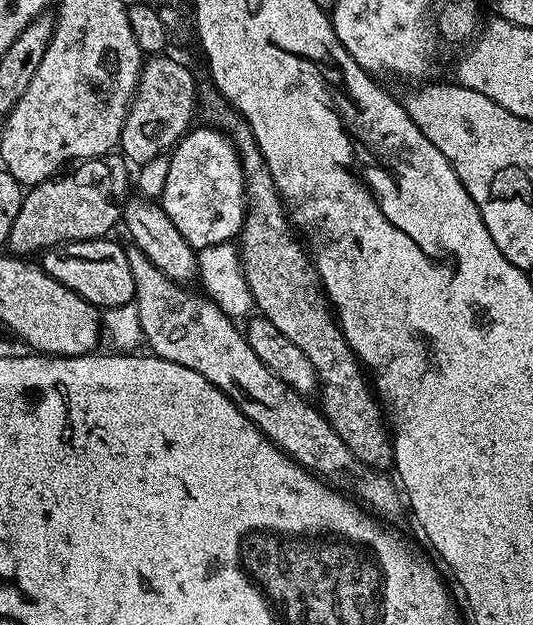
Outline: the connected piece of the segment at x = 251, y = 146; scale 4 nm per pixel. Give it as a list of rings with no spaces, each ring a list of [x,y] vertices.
[[[221,104],[211,111],[210,117],[217,128],[228,134],[242,159],[242,173],[246,177],[246,218],[240,234],[240,252],[242,270],[248,279],[257,312],[276,323],[276,327],[280,327],[280,331],[284,331],[284,335],[308,355],[312,367],[316,367],[322,393],[320,408],[352,455],[368,467],[389,470],[394,463],[394,442],[388,432],[384,410],[368,380],[367,370],[336,323],[318,269],[307,246],[296,236],[248,123],[229,104]]]

